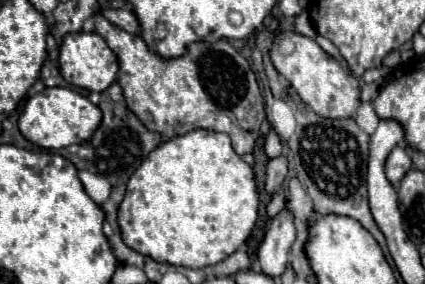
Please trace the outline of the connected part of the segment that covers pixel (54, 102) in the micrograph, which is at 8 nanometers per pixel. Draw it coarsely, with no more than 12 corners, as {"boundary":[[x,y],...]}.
{"boundary":[[46,88],[18,120],[48,150],[86,142],[100,108],[76,90]]}

